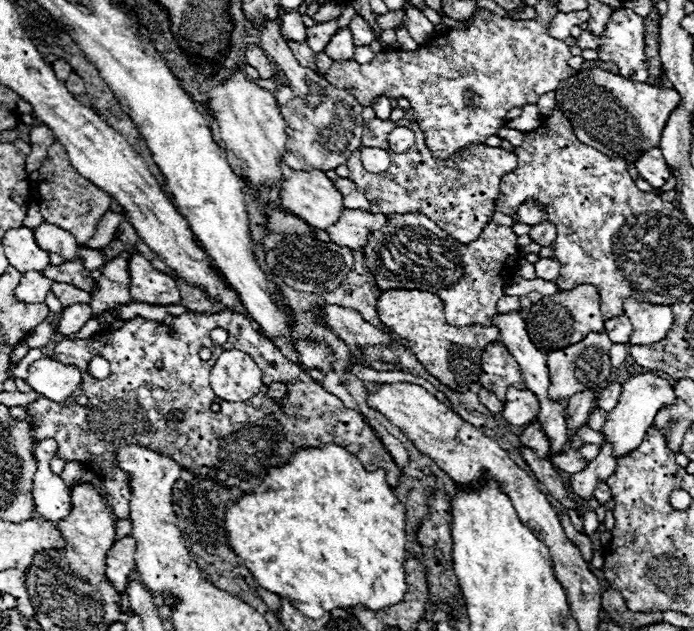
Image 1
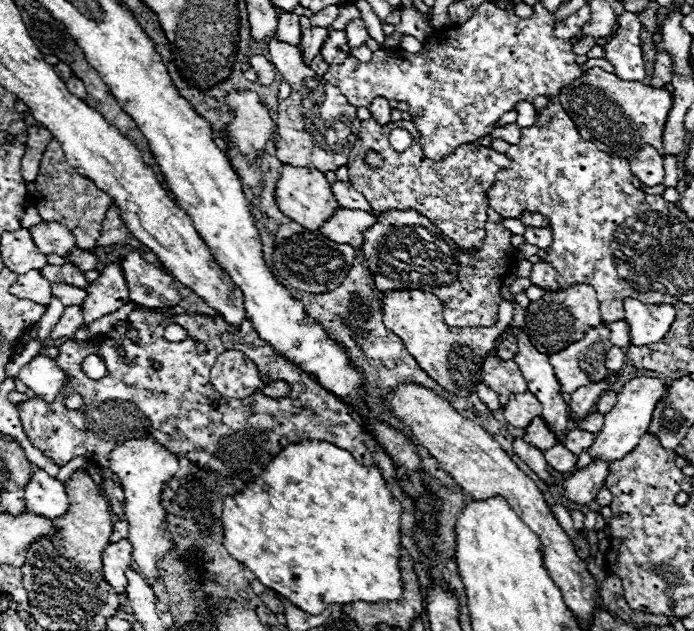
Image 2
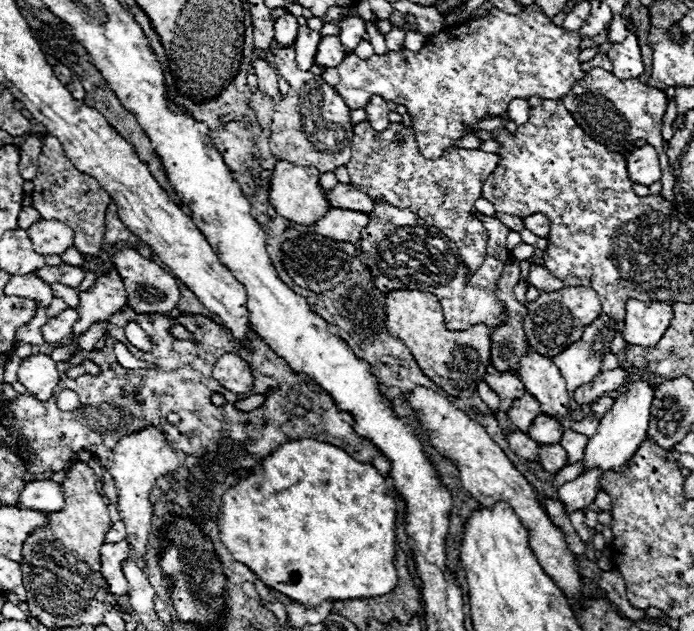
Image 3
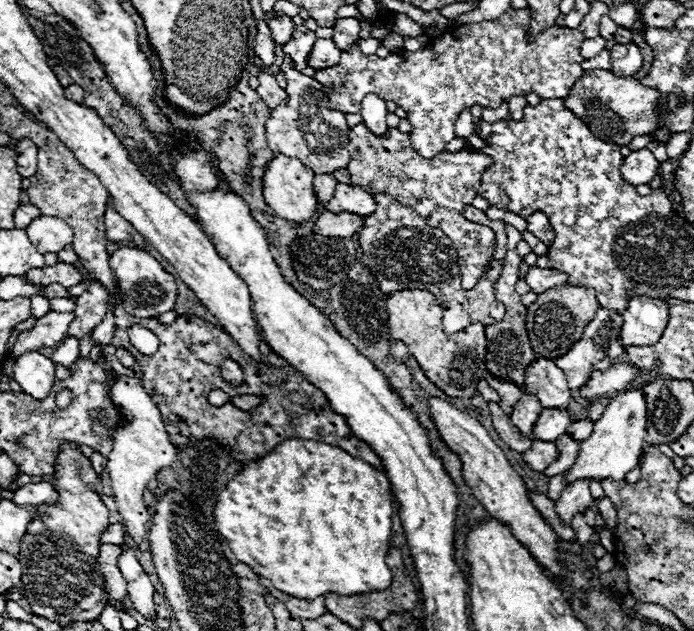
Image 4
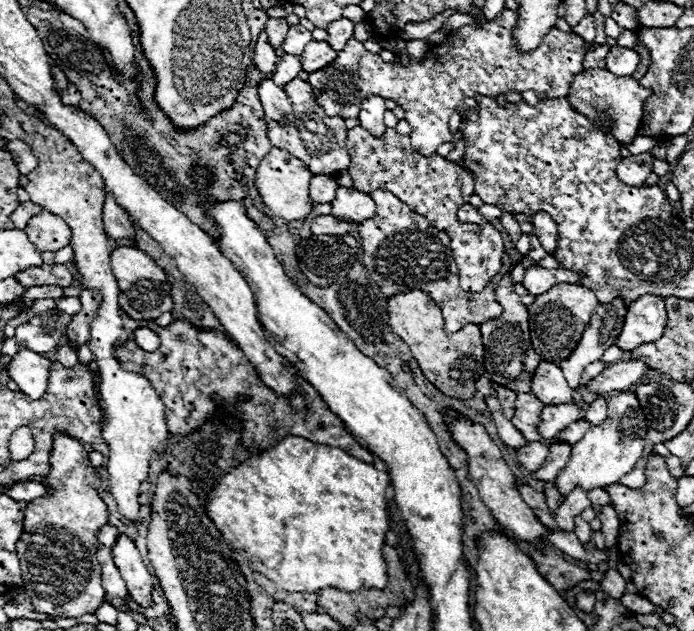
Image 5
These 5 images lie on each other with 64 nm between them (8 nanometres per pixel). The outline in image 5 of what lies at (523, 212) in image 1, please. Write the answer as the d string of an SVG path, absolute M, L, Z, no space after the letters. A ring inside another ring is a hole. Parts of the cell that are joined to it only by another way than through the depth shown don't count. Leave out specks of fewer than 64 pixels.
M536 212L532 216L532 226L534 226L534 234L540 238L544 250L548 254L552 254L556 250L556 240L558 240L558 226L556 226L556 222L548 214Z

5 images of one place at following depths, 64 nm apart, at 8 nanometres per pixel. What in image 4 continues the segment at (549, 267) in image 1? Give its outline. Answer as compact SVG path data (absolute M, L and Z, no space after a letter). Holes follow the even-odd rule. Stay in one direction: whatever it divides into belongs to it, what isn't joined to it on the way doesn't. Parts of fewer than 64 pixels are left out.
M532 266L532 268L528 270L528 274L526 274L524 280L526 280L526 284L530 286L532 292L542 294L542 292L546 292L546 290L550 290L550 288L558 288L558 286L566 284L568 276L562 274L562 272L554 272L554 270L550 270L550 268Z

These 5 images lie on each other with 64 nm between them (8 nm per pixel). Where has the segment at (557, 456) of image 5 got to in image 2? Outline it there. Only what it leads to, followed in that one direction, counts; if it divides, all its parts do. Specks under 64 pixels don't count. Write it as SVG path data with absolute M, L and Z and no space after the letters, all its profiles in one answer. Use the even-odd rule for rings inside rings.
M580 428L570 430L570 432L566 434L566 438L562 440L562 444L564 444L570 452L574 452L574 454L580 454L582 450L590 448L592 442L594 442L594 434L584 432L584 430L580 430Z

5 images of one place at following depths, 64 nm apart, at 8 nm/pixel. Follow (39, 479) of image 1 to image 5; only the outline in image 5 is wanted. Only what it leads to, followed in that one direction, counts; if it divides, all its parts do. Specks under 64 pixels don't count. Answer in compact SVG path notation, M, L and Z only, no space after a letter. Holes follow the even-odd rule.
M20 482L12 486L6 494L18 502L32 502L36 498L44 498L48 494L48 488L42 482Z

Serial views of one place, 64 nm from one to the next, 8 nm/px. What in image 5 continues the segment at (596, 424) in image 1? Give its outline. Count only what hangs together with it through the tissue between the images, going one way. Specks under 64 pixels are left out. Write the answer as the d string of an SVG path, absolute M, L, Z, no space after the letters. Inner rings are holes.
M578 420L576 424L570 424L568 428L564 428L554 440L564 440L568 444L576 444L584 438L584 434L590 430L590 424L586 420Z

